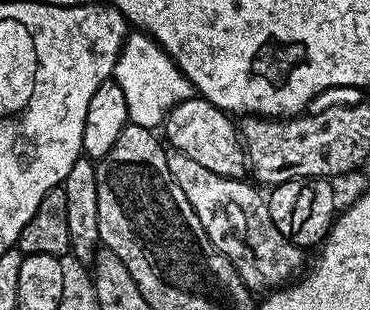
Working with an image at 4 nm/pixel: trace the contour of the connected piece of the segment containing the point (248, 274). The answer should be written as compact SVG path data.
M178 152L168 153L167 163L173 180L177 180L177 188L181 188L181 192L185 192L185 200L193 204L193 212L197 212L197 220L201 220L201 228L205 228L209 240L213 240L215 247L231 261L233 268L237 268L241 280L252 291L267 292L282 287L304 269L304 247L293 245L288 238L281 236L281 232L277 232L277 224L273 224L273 216L269 216L267 198L259 195L250 181L217 176L217 172L209 172L209 168L197 164L197 160L189 160L189 156Z

